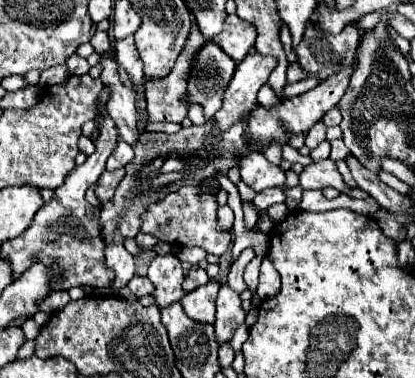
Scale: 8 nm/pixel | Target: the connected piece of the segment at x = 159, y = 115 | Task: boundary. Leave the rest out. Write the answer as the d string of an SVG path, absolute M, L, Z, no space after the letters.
M192 22L192 34L188 38L188 46L184 46L184 54L180 54L180 60L176 60L174 70L166 78L156 78L156 82L146 82L146 102L148 102L148 122L176 122L180 124L188 108L182 102L182 96L186 94L186 82L188 82L188 70L192 64L192 58L196 56L196 50L208 42L200 32L196 30L196 22Z

